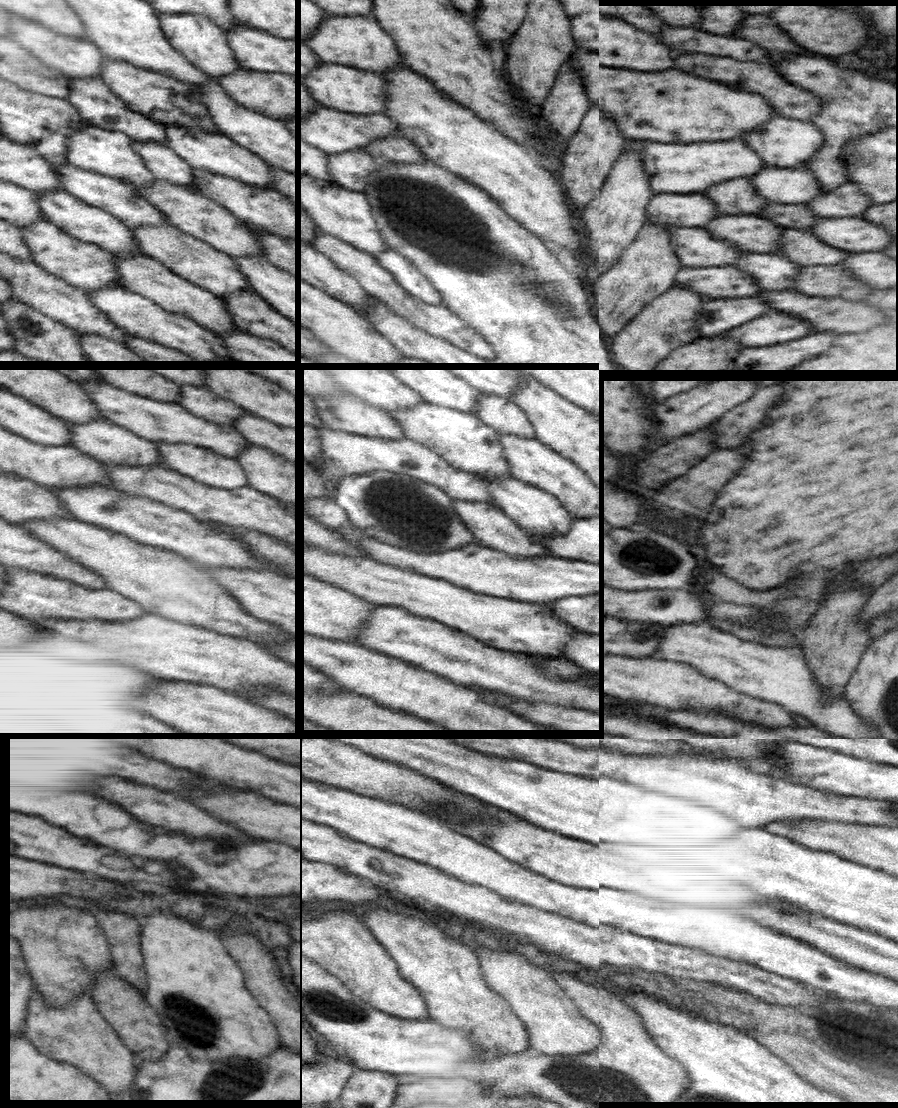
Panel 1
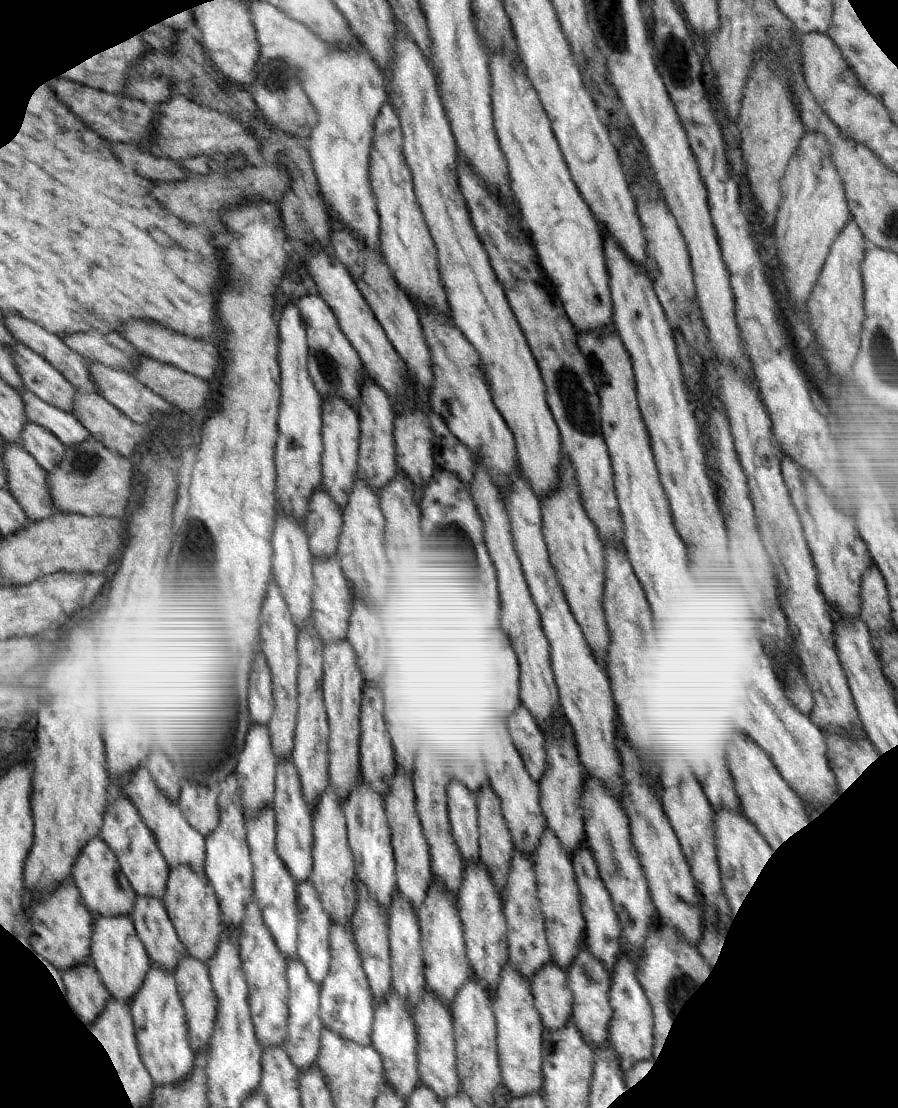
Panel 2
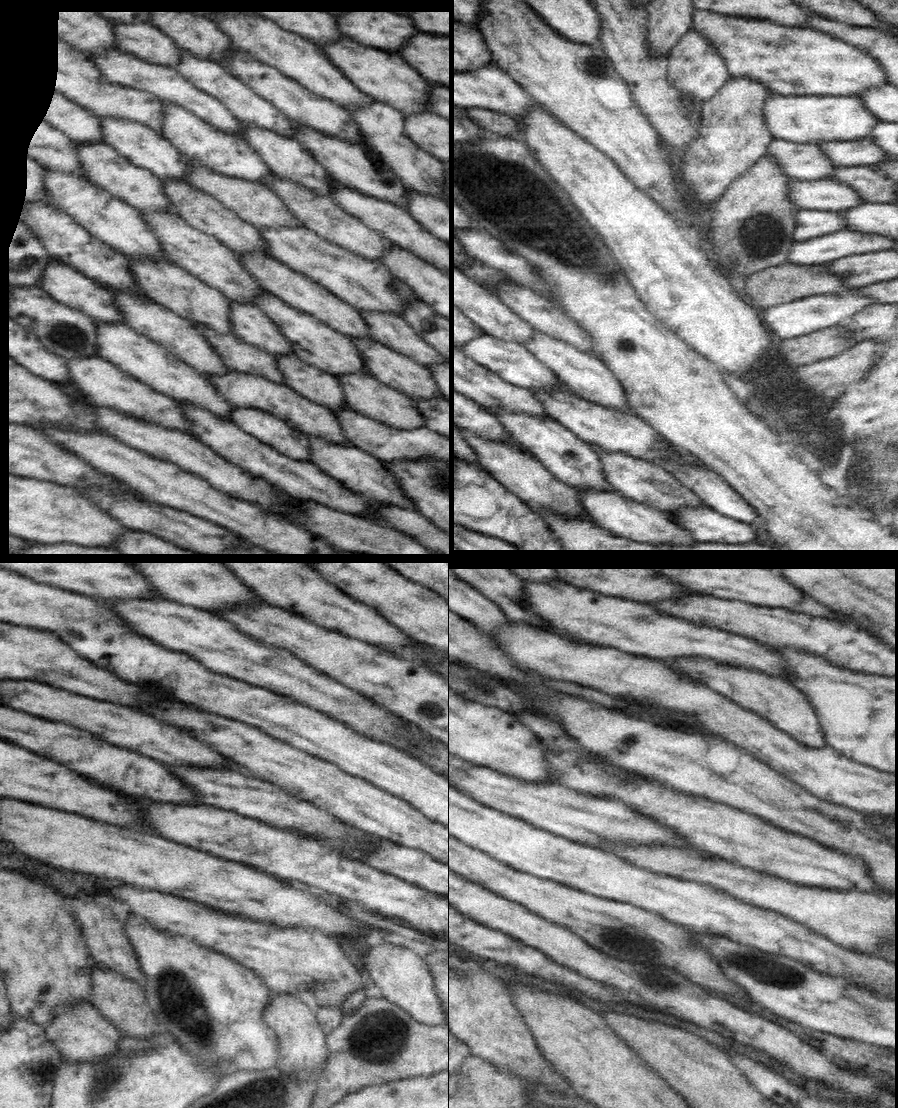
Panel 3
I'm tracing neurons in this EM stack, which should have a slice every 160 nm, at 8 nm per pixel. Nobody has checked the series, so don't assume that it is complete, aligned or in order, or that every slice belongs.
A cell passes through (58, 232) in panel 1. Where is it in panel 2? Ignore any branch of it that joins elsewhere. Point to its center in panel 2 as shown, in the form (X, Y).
(447, 968)

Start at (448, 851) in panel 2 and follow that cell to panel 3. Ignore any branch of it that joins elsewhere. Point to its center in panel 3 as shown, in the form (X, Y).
(315, 344)

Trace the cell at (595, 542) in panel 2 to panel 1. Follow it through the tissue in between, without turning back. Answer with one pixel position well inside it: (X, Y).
(311, 606)

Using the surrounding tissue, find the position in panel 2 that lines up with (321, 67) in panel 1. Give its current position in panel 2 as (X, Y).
(146, 917)

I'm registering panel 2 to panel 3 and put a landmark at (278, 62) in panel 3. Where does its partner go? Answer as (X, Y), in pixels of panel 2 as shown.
(242, 954)

